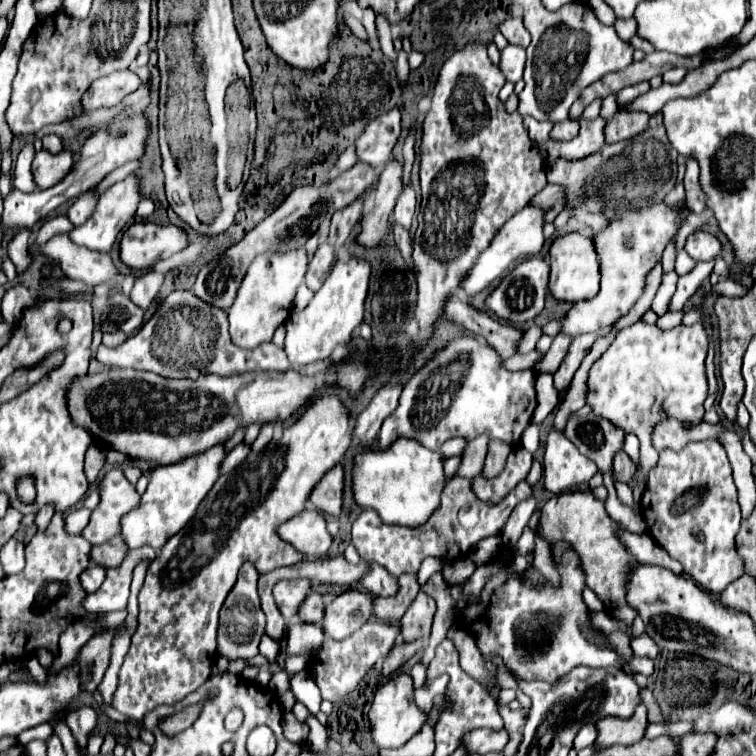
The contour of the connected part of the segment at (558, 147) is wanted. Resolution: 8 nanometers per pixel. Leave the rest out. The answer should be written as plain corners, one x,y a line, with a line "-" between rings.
579,117
580,134
568,142
556,142
556,140
546,140
544,142
544,160
556,162
558,158
566,160
578,160
588,154
594,154
604,146
604,124
606,120
596,118
588,120

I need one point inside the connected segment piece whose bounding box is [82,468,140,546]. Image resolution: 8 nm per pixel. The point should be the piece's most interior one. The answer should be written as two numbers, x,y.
117,496

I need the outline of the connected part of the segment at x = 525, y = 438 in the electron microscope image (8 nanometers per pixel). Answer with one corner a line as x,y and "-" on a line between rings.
529,424
526,428
526,432
522,434
522,440
520,440
520,444
528,450
530,453
535,453
540,446
540,425
537,424

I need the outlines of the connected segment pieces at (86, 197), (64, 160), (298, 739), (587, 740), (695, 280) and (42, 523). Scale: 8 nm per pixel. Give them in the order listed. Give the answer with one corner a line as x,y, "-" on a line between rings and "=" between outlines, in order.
90,190
90,194
82,194
78,200
74,200
74,204
68,208
66,216
74,226
80,226
88,220
88,214
92,214
92,206
96,206
96,196
=
46,150
36,152
32,162
32,176
38,190
52,188
56,182
64,178
64,174
70,172
74,162
74,154
70,150
62,150
60,154
48,154
=
292,712
283,715
283,734
284,737
295,744
304,744
309,735
309,727
296,719
=
594,724
582,726
582,728
580,728
580,734
578,734
576,740
574,740
574,750
578,752
578,750
594,744
594,740
596,740
596,728
594,728
=
710,260
710,262
698,262
696,268
694,268
690,274
682,276
682,278
678,280
678,288
676,288
676,292
674,292
674,296
672,296
670,304
668,304
668,310
674,310
674,312
676,312
676,310
682,310
684,304
686,304
686,300
688,300
688,298
696,292
696,288
710,276
712,268
714,268
714,260
=
44,506
44,510
40,510
34,518
34,524
38,526
38,532
42,532
46,528
46,524
50,522
50,518
54,516
54,506

